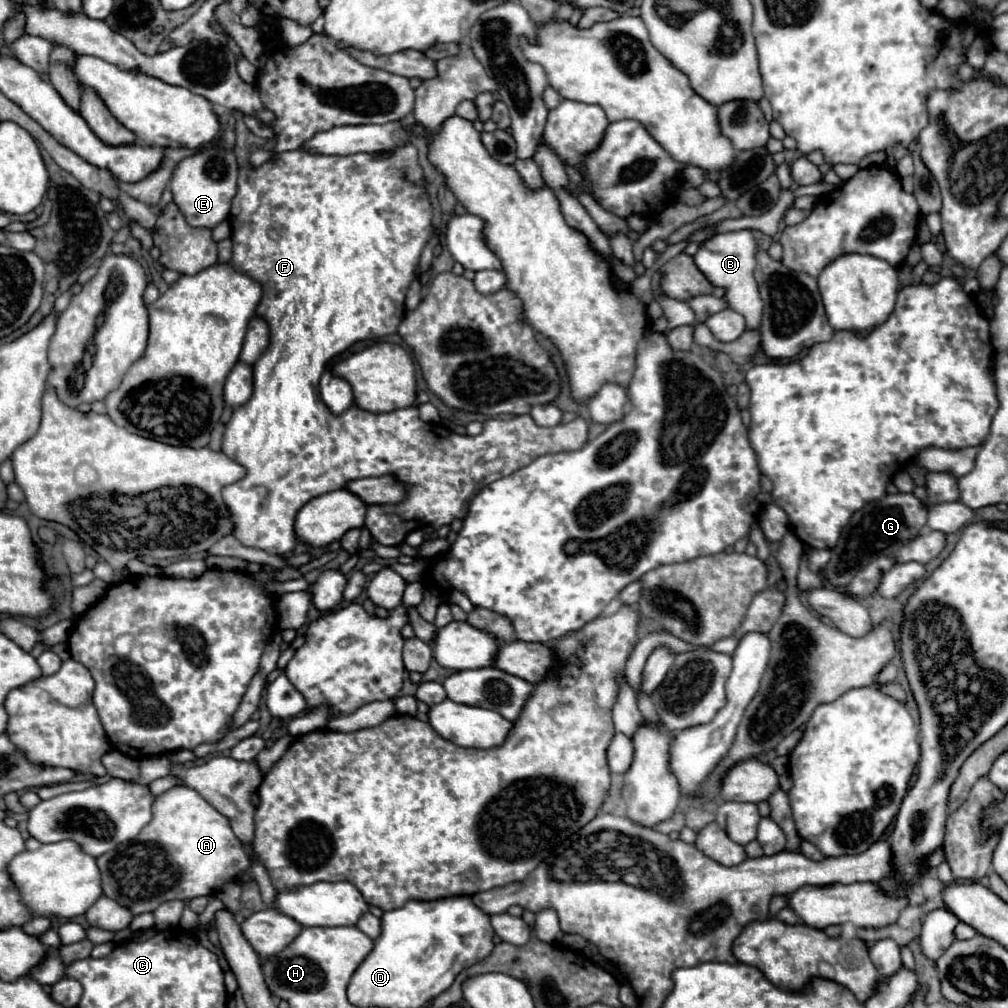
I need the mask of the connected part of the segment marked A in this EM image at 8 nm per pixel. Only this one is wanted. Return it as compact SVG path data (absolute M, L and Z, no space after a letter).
M173 786L159 794L151 804L151 822L127 844L97 858L101 870L103 894L121 906L127 906L133 916L143 912L155 912L159 904L167 900L191 900L197 896L211 896L221 890L223 884L241 876L249 868L249 856L243 844L235 838L229 820L221 816L209 802L205 802L195 790L187 786Z

